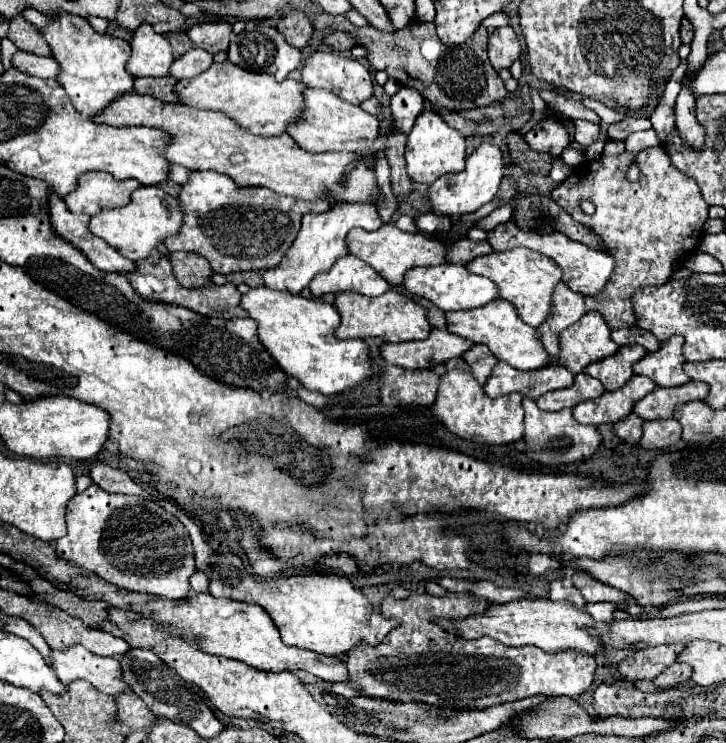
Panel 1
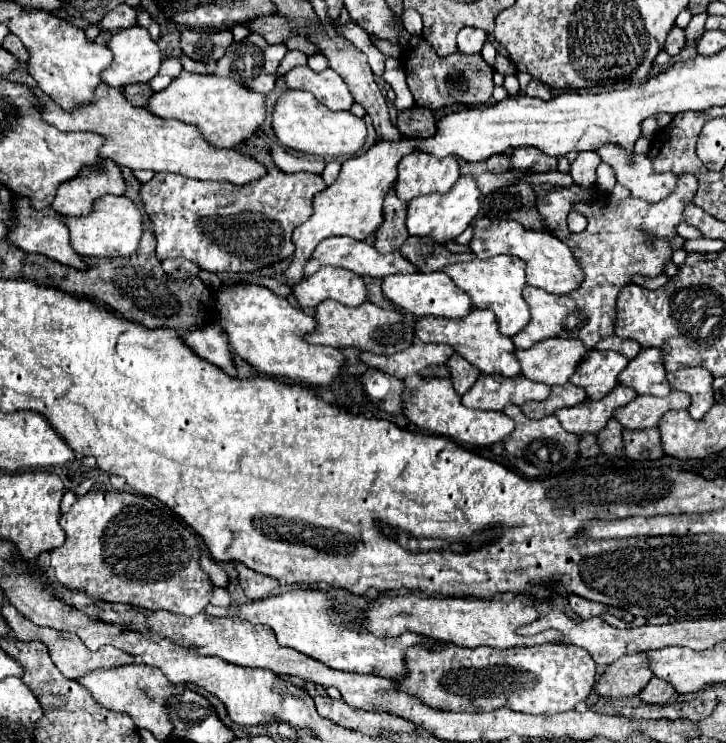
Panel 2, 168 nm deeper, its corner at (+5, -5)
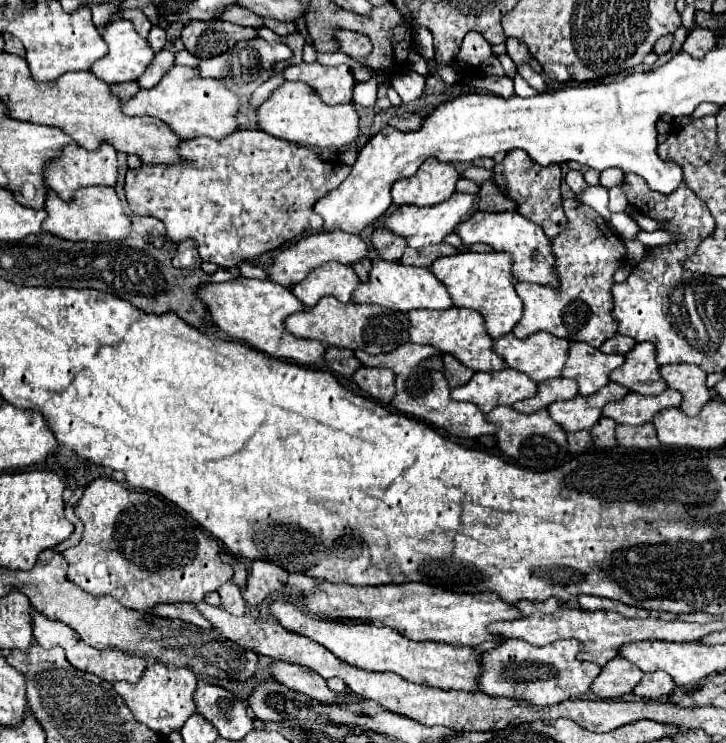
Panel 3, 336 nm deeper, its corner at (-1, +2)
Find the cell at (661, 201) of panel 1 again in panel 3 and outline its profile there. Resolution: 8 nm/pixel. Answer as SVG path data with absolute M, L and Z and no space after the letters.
M562 199L562 207L568 223L566 229L552 239L560 287L550 289L534 283L516 283L516 291L524 301L524 315L512 333L524 339L538 331L548 331L556 337L600 347L606 339L616 335L610 287L614 283L614 271L622 265L626 253L618 253L618 243L622 241L610 229L598 227L596 221L592 221L596 219L594 209L580 205L574 199Z

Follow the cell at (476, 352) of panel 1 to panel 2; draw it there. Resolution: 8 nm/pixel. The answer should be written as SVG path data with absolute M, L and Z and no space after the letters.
M452 354L450 358L448 358L448 368L450 368L450 380L452 380L452 384L454 384L454 390L462 396L462 394L466 394L468 390L470 390L470 386L478 380L478 376L480 376L480 372L476 370L476 368L472 368L466 360L462 360L462 356L458 356L458 354Z

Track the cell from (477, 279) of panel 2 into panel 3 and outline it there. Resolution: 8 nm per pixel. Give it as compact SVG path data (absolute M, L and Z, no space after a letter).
M462 251L458 255L440 257L432 263L430 271L446 285L452 301L456 307L468 307L476 309L486 319L486 329L490 337L498 339L508 335L514 325L522 319L524 303L518 299L518 293L514 289L512 281L512 255L508 253L472 253Z

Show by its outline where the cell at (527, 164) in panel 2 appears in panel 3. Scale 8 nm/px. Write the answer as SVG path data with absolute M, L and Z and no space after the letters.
M524 151L506 153L504 161L494 167L494 183L500 189L504 189L508 197L512 197L518 203L518 211L526 219L538 223L550 239L554 239L566 227L566 217L560 203L560 179L562 179L560 165L554 163L552 167L540 167L532 163L532 159L524 155Z

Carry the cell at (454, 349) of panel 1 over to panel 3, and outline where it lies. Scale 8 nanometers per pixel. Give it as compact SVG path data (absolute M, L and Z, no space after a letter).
M404 343L398 349L384 353L384 355L368 355L364 351L356 351L356 357L362 361L362 365L366 365L366 367L388 367L396 375L400 371L404 371L406 367L414 367L420 361L434 357L434 355L442 355L442 353L432 345L418 345L418 343Z

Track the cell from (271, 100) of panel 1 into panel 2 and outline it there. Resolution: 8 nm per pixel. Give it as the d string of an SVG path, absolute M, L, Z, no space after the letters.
M184 72L162 92L154 92L144 106L158 118L172 118L196 126L202 138L216 148L232 148L246 142L264 122L264 96L238 86L230 78Z

